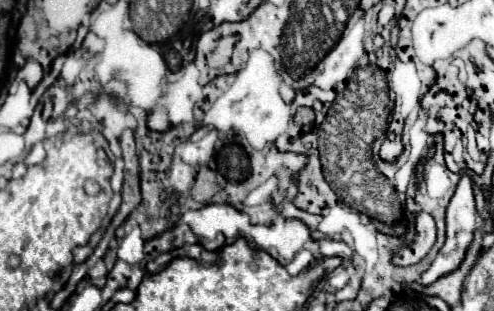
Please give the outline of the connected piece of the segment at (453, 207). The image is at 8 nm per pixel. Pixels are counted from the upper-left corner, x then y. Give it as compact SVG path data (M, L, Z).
M463 175L459 185L457 185L455 195L451 197L449 209L447 209L447 239L445 239L445 245L437 253L433 265L423 273L423 277L421 277L423 287L427 287L427 285L435 283L437 279L441 279L441 277L445 277L445 275L459 269L459 265L465 259L465 253L467 253L467 249L469 249L469 245L473 241L475 223L477 223L477 213L475 213L475 199L473 199L473 183L471 183L469 175Z

